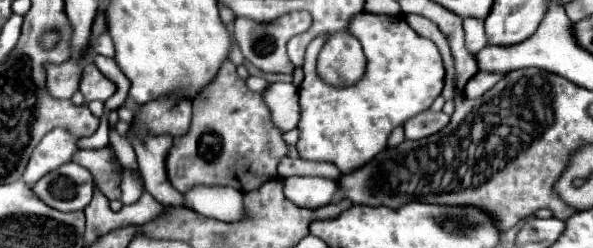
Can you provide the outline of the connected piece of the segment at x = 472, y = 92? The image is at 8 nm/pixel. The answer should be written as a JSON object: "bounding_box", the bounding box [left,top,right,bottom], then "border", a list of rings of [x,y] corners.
{"bounding_box":[468,71,504,99],"border":[[[480,71],[476,73],[470,81],[468,81],[468,97],[474,99],[474,97],[480,97],[484,95],[490,87],[494,87],[504,75],[502,73],[486,73],[486,71]]]}

